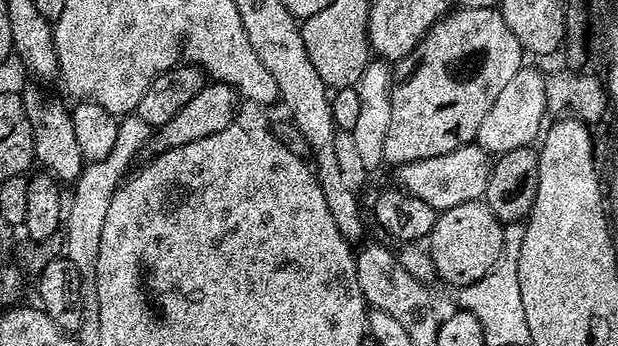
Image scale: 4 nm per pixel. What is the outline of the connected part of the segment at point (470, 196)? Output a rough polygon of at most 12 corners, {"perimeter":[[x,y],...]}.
{"perimeter":[[470,143],[396,170],[435,210],[484,198],[490,154]]}

